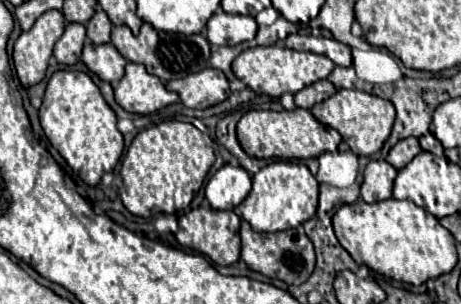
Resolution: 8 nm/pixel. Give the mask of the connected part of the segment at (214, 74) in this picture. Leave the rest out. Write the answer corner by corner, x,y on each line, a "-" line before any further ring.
202,69
194,75
186,75
176,81
168,81
166,89
176,91
184,107
206,109
216,103
222,103
230,95
228,79
218,69

